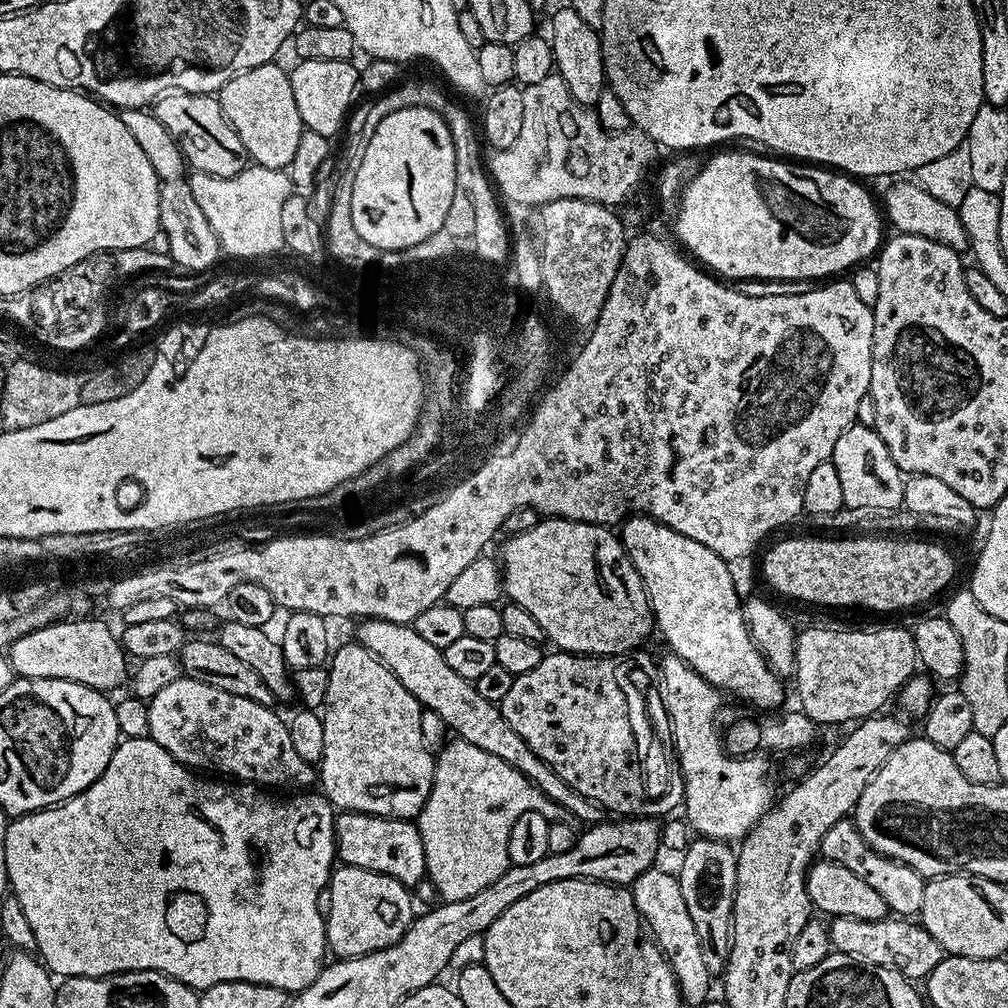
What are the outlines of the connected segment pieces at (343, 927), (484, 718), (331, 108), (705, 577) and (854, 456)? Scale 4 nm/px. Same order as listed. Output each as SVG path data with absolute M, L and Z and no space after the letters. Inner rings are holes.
M340 866L333 871L326 889L330 910L326 914L326 944L336 958L361 956L394 946L412 925L412 896L409 885L386 874Z
M363 619L359 624L361 625L356 630L355 641L382 661L402 682L406 690L415 696L421 707L436 712L444 720L447 729L478 749L486 750L487 753L514 765L544 796L550 798L550 802L557 804L567 815L569 812L570 815L577 816L582 822L581 825L591 826L605 819L605 809L578 794L578 790L574 790L566 782L562 782L562 778L558 778L558 774L554 774L548 764L537 758L537 755L515 733L499 707L481 697L471 681L459 677L446 664L443 651L419 637L411 625L380 619Z
M300 60L297 68L290 72L292 104L298 106L300 123L304 128L314 130L329 138L341 135L340 127L348 116L348 107L358 95L360 73L352 60L322 62L321 60Z
M643 514L629 515L619 525L618 535L634 570L638 570L642 578L655 627L672 647L669 648L671 655L686 661L702 679L720 689L721 693L728 695L729 692L756 708L779 709L779 704L784 700L781 677L768 665L768 659L752 641L748 624L744 620L742 595L736 589L736 580L728 569L731 568L729 561L714 554L714 550L706 550L702 542L694 542L694 538L686 538L686 534L678 534L678 530L670 530L670 526Z
M853 424L840 437L832 451L832 465L842 481L842 498L845 508L888 507L899 509L904 503L905 473L890 458L886 442L867 424Z

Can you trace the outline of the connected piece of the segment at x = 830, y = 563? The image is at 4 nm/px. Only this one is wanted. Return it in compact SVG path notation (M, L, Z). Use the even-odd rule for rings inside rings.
M796 536L786 538L774 546L770 547L762 560L762 574L765 580L780 594L820 606L832 606L834 608L866 608L876 612L894 612L904 608L910 608L920 604L936 594L940 593L954 578L956 572L956 562L953 556L942 546L924 542L922 540L906 540L910 538L896 538L892 536L860 536L864 538L844 538L848 536L838 536L834 538L814 538L812 536Z

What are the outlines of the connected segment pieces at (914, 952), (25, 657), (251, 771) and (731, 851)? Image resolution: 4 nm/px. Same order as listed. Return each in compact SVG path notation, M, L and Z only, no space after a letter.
M838 916L831 921L830 931L835 951L856 956L874 966L893 968L913 982L927 978L934 966L938 966L938 962L942 962L946 955L941 944L926 929L908 918L885 918L871 924Z
M64 618L15 640L6 652L13 673L26 680L54 678L78 682L105 694L123 680L125 683L130 676L130 660L117 633L112 633L100 620L84 619L88 618Z
M181 678L158 690L158 694L154 694L148 701L148 710L148 736L185 768L199 770L204 774L219 774L221 777L259 786L264 790L304 790L317 783L317 769L307 764L302 754L298 754L298 750L294 750L287 723L283 719L280 721L267 704L259 704L250 698L238 698L238 694L230 694L206 680Z
M696 838L679 857L678 879L682 886L682 898L686 902L686 910L690 913L691 920L694 921L698 943L702 945L706 970L713 974L723 973L732 945L732 907L736 897L737 855L737 849L731 843Z

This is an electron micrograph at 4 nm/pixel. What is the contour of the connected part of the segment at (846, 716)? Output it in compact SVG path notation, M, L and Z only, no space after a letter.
M808 628L805 632L801 631L796 637L796 667L794 677L796 676L796 692L800 695L799 707L810 717L818 726L824 724L848 724L859 722L869 716L875 716L881 711L880 708L888 699L895 697L901 686L910 679L917 671L918 661L916 658L916 647L911 631L904 628L856 628L853 632L847 632L844 628Z

